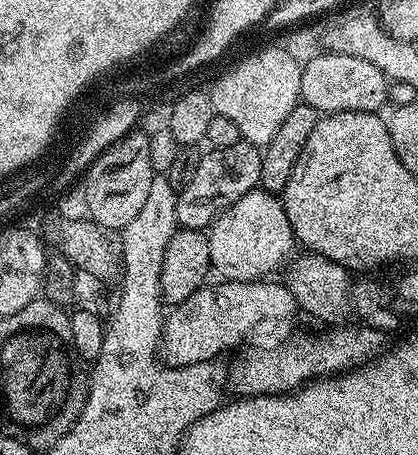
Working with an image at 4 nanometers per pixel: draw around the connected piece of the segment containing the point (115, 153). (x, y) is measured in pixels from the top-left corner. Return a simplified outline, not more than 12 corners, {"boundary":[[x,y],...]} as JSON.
{"boundary":[[133,131],[91,165],[91,220],[125,229],[152,188],[149,136]]}

